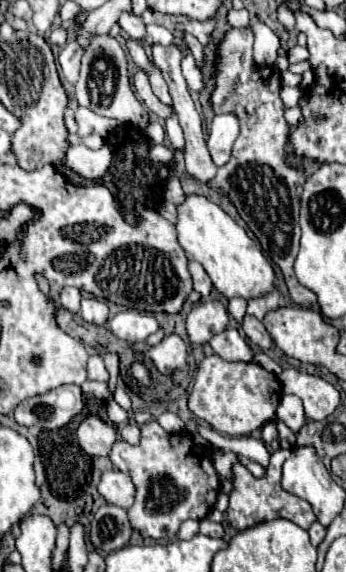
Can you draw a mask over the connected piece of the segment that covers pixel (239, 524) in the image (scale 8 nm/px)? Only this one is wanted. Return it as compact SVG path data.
M279 449L272 453L272 462L267 467L267 475L263 479L255 479L241 463L235 463L233 467L233 473L235 473L235 479L233 479L233 485L235 485L235 491L229 495L229 509L227 509L227 519L229 523L237 529L237 531L243 531L243 529L249 529L257 523L263 523L263 521L273 521L273 519L289 519L293 523L297 523L301 529L309 529L317 519L315 519L315 513L311 509L311 505L307 505L307 501L283 491L281 487L282 478L282 466L283 461L289 458L290 450Z

